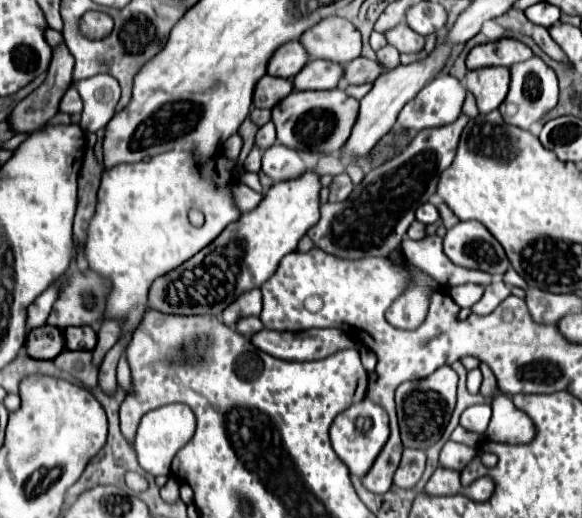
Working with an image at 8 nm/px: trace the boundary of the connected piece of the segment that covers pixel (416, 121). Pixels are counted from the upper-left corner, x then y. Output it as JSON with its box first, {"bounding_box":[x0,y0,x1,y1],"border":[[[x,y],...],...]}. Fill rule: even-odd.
{"bounding_box":[397,75,465,135],"border":[[[437,75],[397,115],[397,125],[411,135],[429,127],[443,127],[461,115],[465,87],[451,75]]]}

